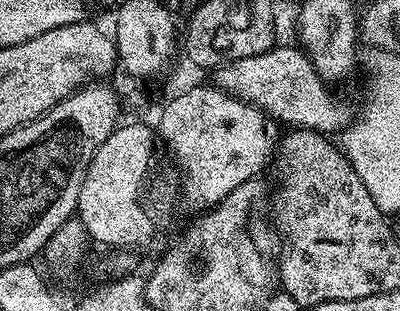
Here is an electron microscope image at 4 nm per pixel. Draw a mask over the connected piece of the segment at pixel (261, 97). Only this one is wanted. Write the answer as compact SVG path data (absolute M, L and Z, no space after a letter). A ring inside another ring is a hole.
M279 43L261 55L227 61L214 70L214 84L237 99L256 105L276 122L284 121L287 127L311 129L324 135L338 134L351 124L353 109L331 90L334 88L328 82L319 78L302 48L292 45Z

